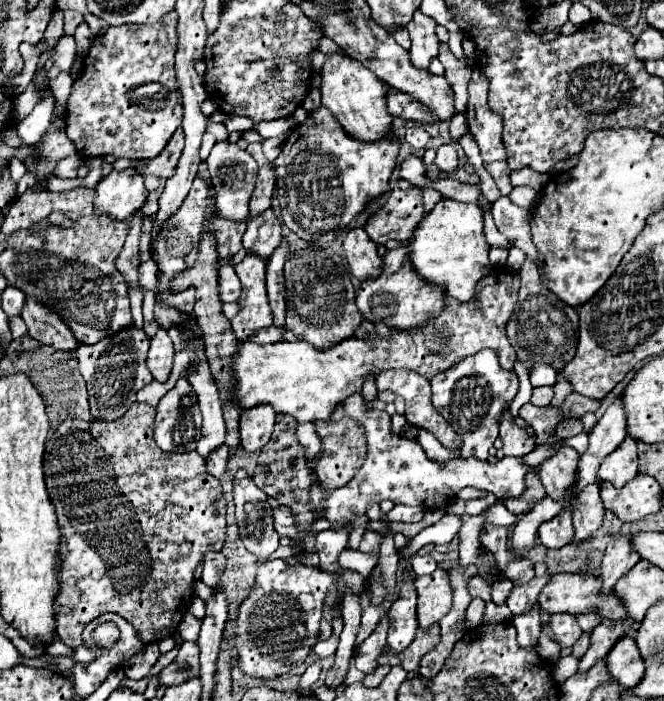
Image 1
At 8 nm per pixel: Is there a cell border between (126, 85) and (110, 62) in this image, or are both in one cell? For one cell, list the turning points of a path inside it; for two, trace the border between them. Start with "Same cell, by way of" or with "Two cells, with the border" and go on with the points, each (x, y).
Same cell, by way of (127, 83), (123, 79)

